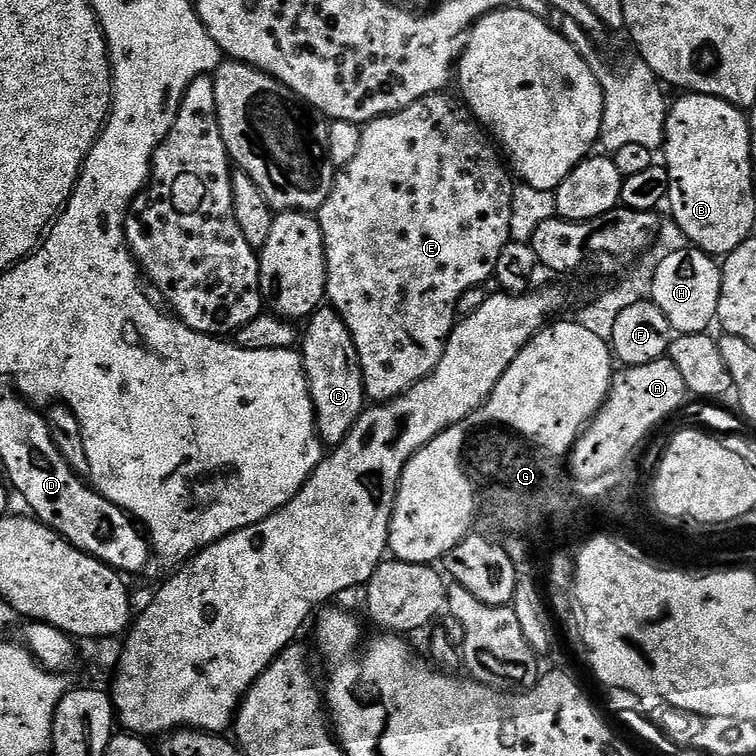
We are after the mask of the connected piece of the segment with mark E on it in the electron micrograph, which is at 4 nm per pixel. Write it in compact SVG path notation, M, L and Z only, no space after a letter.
M437 94L418 98L418 102L406 106L402 110L392 112L389 116L379 116L377 120L363 125L360 130L362 142L358 145L358 154L354 154L352 161L346 162L346 166L337 171L334 186L330 190L326 202L318 210L320 229L324 235L324 262L328 266L326 300L346 322L346 326L354 338L354 346L358 350L358 362L362 366L364 394L372 402L383 402L393 400L396 396L403 396L414 385L422 382L430 373L435 372L438 362L442 362L444 357L450 334L458 323L456 308L458 310L461 307L463 295L471 288L487 285L487 280L489 282L493 279L502 248L511 241L510 216L513 177L510 175L501 153L494 147L489 133L481 127L476 117L455 95L453 95L454 97L448 95Z

